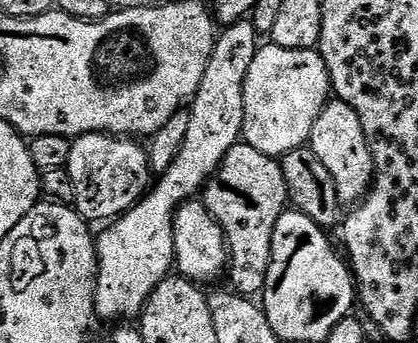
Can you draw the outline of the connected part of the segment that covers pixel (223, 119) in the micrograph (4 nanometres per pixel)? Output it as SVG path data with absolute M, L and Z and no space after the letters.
M244 20L237 21L234 24L226 25L222 32L218 35L217 40L213 44L213 53L207 62L207 70L203 74L203 82L199 82L199 90L193 95L191 107L188 109L189 117L191 118L191 126L187 126L187 138L185 145L179 150L179 154L175 158L175 162L171 162L171 166L167 171L160 173L159 179L161 180L152 185L133 205L129 211L125 212L122 216L118 216L116 220L112 221L99 235L96 237L97 241L97 288L93 292L93 311L96 319L100 320L117 320L113 322L121 322L124 316L133 316L133 318L140 317L141 313L145 311L145 303L149 300L149 295L159 286L159 282L163 282L165 277L170 275L175 268L175 257L173 255L173 215L177 212L180 205L184 204L187 200L192 200L204 189L210 176L216 172L217 168L223 162L223 158L227 154L227 150L231 150L231 146L235 146L242 139L241 131L243 130L243 90L247 82L247 70L251 70L251 62L255 62L255 54L259 47L259 37L254 29L252 21Z

